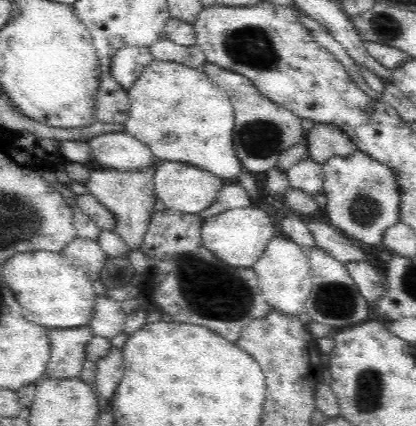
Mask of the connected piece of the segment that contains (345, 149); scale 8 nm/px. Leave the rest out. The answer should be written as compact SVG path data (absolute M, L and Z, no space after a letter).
M316 123L305 135L308 158L321 165L332 156L346 157L356 151L349 135L332 124Z

